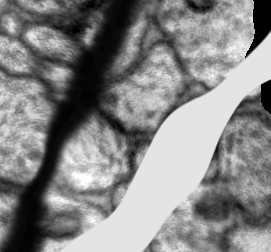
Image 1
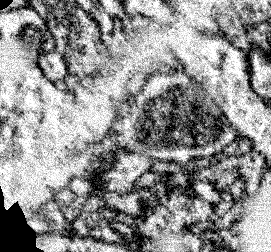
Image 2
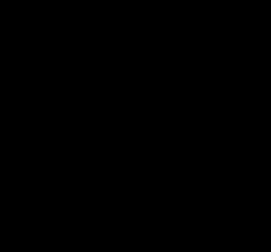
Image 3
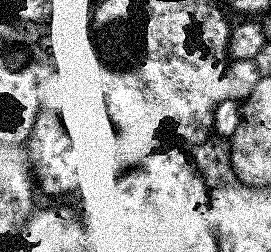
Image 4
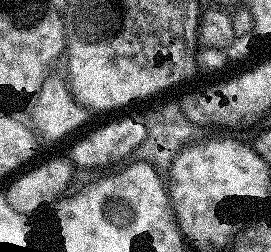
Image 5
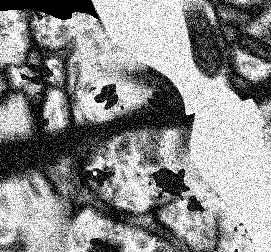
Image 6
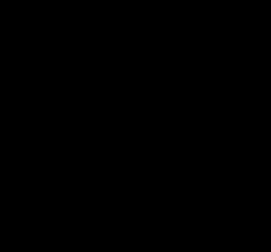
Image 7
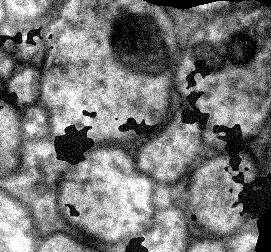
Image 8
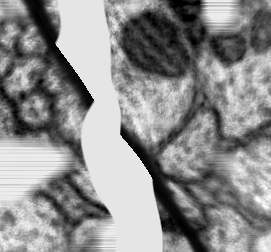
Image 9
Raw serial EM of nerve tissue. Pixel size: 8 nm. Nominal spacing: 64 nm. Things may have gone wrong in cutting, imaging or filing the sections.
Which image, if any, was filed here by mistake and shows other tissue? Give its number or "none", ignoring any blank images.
2

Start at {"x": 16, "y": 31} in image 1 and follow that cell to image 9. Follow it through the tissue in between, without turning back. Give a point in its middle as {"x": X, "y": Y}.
{"x": 9, "y": 33}

